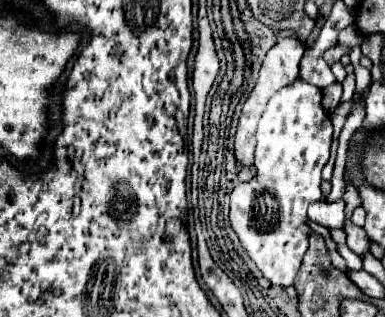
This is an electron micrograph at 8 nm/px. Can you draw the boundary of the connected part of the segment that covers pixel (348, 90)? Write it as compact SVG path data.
M347 74L345 80L341 82L341 86L343 86L343 98L341 98L341 102L351 100L353 94L355 94L355 74Z

